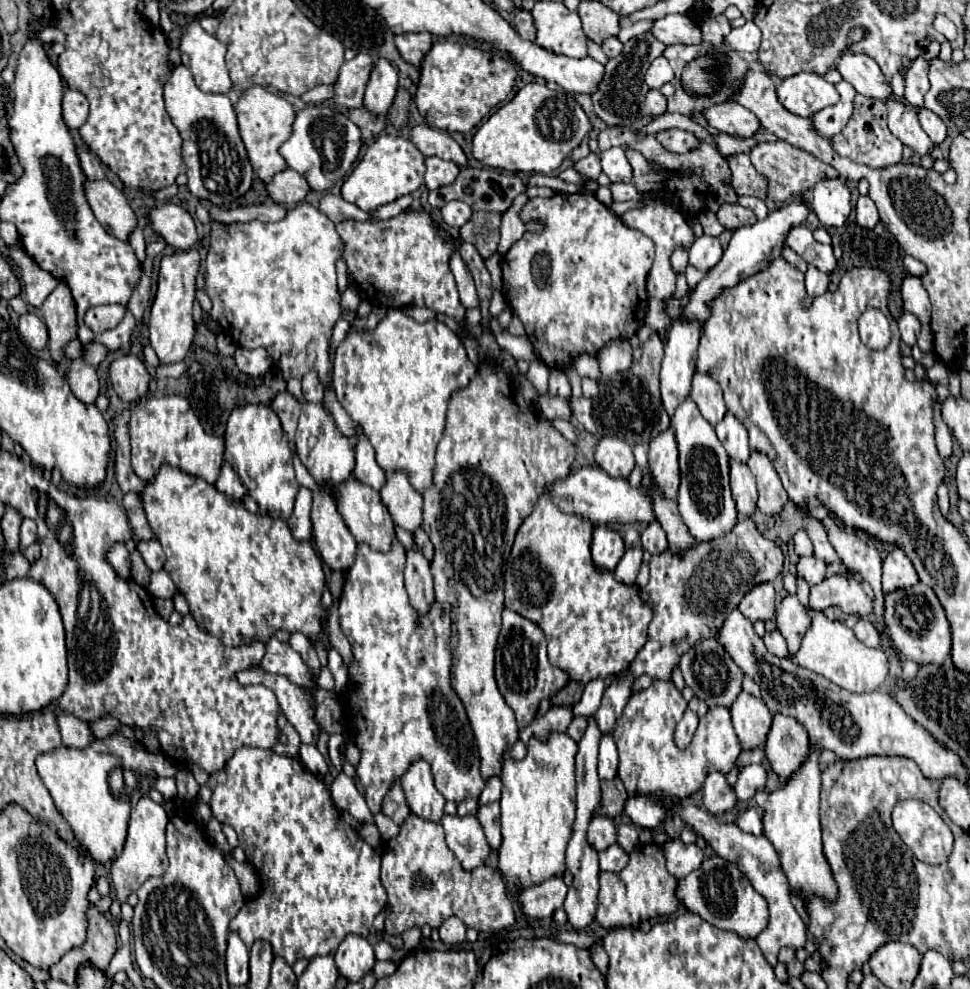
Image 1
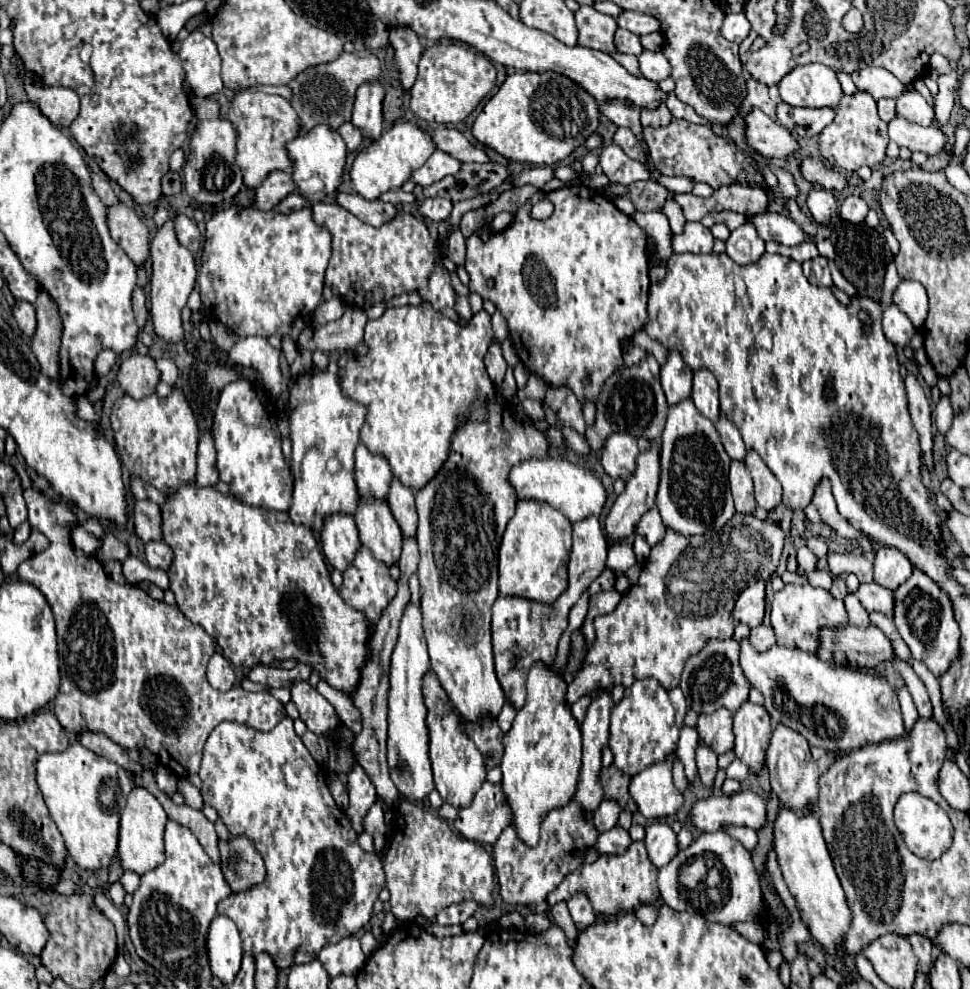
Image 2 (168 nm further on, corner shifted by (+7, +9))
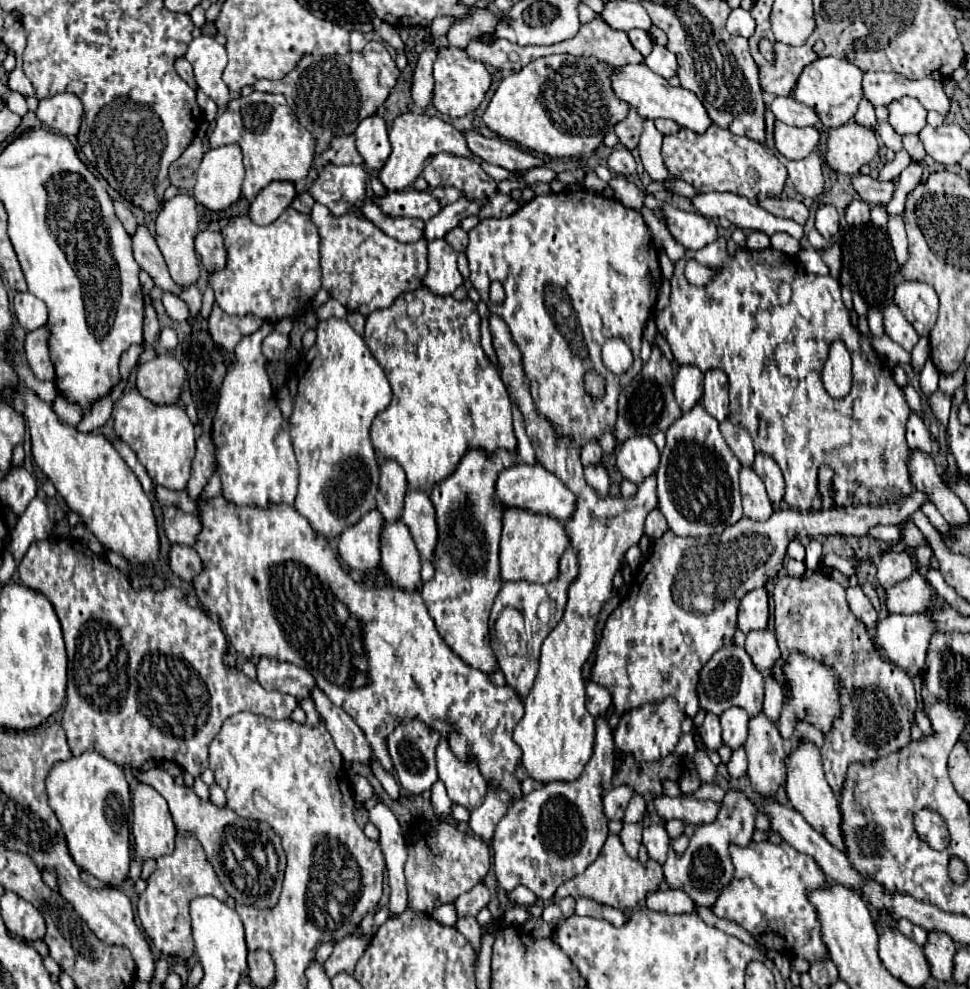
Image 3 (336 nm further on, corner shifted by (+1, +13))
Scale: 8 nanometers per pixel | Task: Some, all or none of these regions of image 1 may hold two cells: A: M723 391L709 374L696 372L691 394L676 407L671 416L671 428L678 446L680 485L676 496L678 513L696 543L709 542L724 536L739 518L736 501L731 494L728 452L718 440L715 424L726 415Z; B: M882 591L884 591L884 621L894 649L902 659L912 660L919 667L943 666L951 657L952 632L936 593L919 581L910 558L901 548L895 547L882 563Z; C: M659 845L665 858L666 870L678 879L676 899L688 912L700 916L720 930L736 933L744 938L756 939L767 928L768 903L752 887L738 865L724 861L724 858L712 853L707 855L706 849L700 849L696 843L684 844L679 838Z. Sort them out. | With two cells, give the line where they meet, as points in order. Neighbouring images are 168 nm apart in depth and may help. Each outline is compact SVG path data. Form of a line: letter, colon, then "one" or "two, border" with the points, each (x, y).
A: two, border (689, 398), (695, 403), (700, 413), (714, 425)
B: two, border (919, 581), (914, 585), (894, 589), (884, 594)
C: two, border (706, 854), (697, 867), (684, 877), (678, 879)

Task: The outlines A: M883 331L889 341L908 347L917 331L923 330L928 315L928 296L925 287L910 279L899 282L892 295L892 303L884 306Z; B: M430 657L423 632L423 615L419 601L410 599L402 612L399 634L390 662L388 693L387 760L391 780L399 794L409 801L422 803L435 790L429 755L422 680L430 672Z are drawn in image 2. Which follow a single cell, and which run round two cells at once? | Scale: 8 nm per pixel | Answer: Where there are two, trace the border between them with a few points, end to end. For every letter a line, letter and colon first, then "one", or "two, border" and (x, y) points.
A: two, border (892, 301), (906, 316), (917, 330)
B: one

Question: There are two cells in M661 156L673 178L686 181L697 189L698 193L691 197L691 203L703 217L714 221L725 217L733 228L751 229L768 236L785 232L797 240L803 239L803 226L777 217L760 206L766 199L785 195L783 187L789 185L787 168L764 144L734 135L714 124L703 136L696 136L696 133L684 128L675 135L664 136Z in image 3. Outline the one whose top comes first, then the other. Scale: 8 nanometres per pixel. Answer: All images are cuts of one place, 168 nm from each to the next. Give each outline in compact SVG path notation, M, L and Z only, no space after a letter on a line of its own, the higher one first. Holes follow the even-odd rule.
M715 124L703 136L696 136L684 128L675 135L664 136L661 156L668 173L673 178L686 181L697 192L735 193L746 197L752 205L785 195L783 187L789 185L787 168L769 148Z
M698 192L691 197L691 203L703 217L714 221L725 217L732 223L733 228L751 229L768 236L785 232L797 240L804 237L804 227L796 221L777 217L760 205L752 205L746 197L735 193Z

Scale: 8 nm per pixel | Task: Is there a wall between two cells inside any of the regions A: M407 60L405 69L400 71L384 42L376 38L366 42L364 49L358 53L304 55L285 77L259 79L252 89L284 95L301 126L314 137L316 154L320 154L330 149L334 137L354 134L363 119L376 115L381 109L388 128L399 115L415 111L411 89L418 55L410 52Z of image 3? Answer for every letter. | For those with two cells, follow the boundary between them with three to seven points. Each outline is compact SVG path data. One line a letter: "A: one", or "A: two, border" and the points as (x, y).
A: two, border (400, 71), (394, 86), (384, 100), (382, 109)

